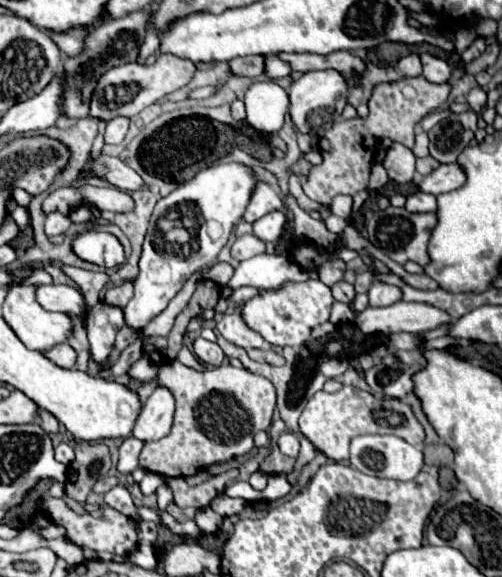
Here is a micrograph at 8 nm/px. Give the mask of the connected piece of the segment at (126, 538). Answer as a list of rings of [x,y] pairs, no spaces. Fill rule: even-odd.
[[[52,498],[52,510],[44,510],[48,512],[48,516],[52,518],[54,524],[58,526],[64,526],[66,528],[66,538],[70,542],[74,542],[76,546],[82,546],[82,548],[90,548],[90,550],[96,550],[96,552],[112,552],[112,554],[128,554],[136,548],[136,522],[124,514],[120,514],[118,510],[112,510],[112,508],[104,508],[102,514],[96,518],[88,512],[84,514],[76,514],[62,498]]]

